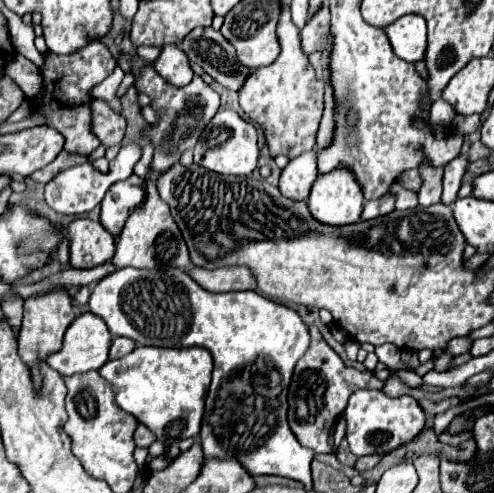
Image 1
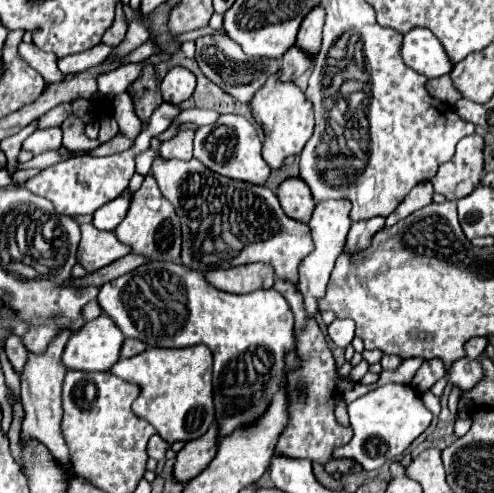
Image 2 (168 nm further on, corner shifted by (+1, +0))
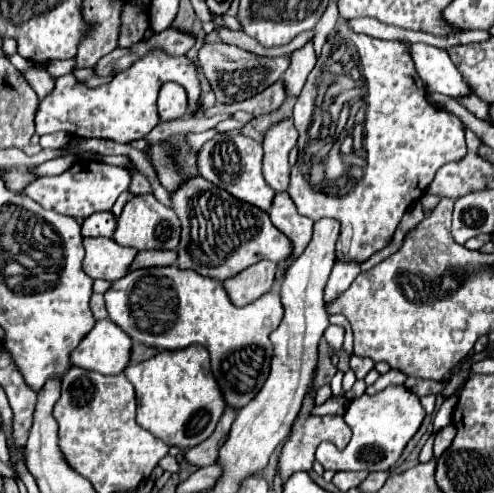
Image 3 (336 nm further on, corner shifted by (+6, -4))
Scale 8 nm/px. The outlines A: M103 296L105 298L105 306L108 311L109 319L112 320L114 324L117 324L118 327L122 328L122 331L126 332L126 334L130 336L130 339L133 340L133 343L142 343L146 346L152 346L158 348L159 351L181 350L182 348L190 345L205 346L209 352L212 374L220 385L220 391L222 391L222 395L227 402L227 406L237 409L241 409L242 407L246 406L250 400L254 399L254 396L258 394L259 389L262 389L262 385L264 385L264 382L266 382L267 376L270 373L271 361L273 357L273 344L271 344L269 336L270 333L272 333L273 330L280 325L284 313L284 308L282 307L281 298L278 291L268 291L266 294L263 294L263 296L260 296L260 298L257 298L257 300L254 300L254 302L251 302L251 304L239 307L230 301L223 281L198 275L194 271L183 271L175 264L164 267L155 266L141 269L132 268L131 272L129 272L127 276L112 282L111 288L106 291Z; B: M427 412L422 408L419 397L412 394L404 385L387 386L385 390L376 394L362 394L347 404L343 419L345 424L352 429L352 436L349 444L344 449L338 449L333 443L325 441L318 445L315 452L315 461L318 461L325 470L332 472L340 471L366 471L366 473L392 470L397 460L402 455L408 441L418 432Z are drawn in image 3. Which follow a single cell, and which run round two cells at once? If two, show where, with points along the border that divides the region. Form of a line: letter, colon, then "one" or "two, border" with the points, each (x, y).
A: one
B: one

